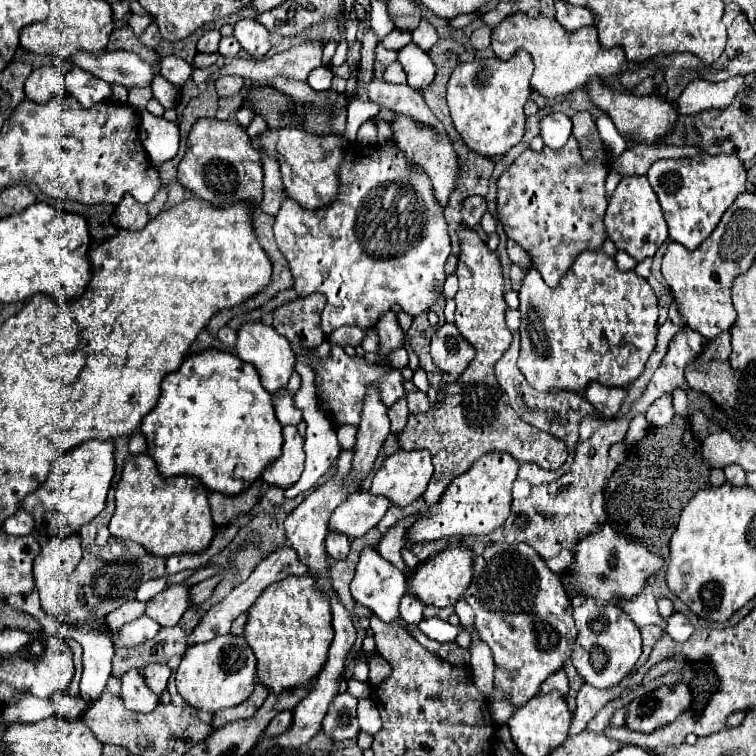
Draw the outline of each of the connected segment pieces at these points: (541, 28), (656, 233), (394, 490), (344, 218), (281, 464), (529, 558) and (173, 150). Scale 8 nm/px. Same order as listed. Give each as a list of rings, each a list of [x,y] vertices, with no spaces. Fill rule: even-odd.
[[[514,13],[512,17],[506,17],[500,27],[492,29],[492,51],[498,59],[510,59],[520,49],[526,51],[534,61],[532,89],[546,97],[558,97],[578,87],[586,87],[590,77],[600,77],[606,81],[608,77],[618,75],[626,65],[626,57],[620,47],[604,49],[600,45],[596,27],[564,33],[564,29],[560,29],[560,23],[544,15],[528,17],[526,13]]]
[[[632,175],[620,181],[606,211],[606,229],[608,237],[616,243],[616,247],[632,255],[638,263],[646,257],[654,257],[658,247],[668,239],[668,227],[662,207],[644,175]]]
[[[398,451],[390,455],[372,479],[370,493],[382,495],[398,507],[420,499],[432,477],[428,451]]]
[[[358,145],[344,147],[344,161],[338,169],[340,187],[336,199],[320,209],[304,209],[294,199],[284,199],[274,217],[274,237],[278,249],[288,261],[294,277],[294,291],[304,297],[322,293],[326,307],[322,311],[322,331],[330,335],[342,325],[356,325],[360,329],[374,327],[378,319],[398,303],[410,309],[410,317],[418,317],[436,303],[444,289],[444,263],[452,251],[444,207],[434,199],[434,187],[426,173],[408,163],[398,147]],[[370,253],[388,253],[388,257],[374,257]]]
[[[294,425],[284,427],[284,447],[282,455],[262,473],[262,479],[268,485],[288,489],[288,485],[296,483],[304,469],[304,439],[298,435]]]
[[[492,543],[484,549],[482,555],[474,559],[474,575],[468,591],[464,593],[464,599],[476,613],[476,629],[480,639],[484,639],[492,651],[496,663],[496,689],[500,689],[516,707],[522,707],[540,691],[540,685],[548,675],[562,669],[564,661],[572,653],[572,645],[578,635],[572,617],[572,605],[560,577],[546,567],[544,559],[530,545]]]
[[[148,111],[140,113],[142,127],[146,129],[148,137],[144,141],[144,149],[154,165],[162,165],[164,161],[172,159],[178,153],[178,125],[170,123],[162,117],[154,117]]]

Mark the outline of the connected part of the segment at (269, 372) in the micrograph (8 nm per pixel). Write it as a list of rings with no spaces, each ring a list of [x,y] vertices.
[[[260,321],[244,323],[238,329],[238,339],[236,339],[234,349],[236,349],[236,357],[240,357],[242,361],[252,363],[256,367],[260,381],[262,381],[262,387],[270,393],[276,393],[278,389],[282,389],[294,371],[294,351],[290,347],[290,343],[284,337],[280,337],[274,327],[264,325]]]

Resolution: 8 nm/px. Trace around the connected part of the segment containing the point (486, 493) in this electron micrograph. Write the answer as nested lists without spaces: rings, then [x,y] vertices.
[[[492,451],[480,457],[464,475],[446,489],[442,501],[428,507],[428,511],[418,517],[412,527],[412,541],[438,541],[444,537],[464,537],[464,535],[486,535],[502,527],[510,515],[512,505],[512,483],[516,479],[518,465],[512,461],[510,453]]]

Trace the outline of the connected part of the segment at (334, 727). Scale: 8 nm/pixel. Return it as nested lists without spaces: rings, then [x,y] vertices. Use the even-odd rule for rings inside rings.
[[[348,691],[336,695],[336,701],[332,701],[324,717],[322,731],[332,741],[346,741],[346,739],[356,737],[360,733],[358,719],[356,719],[356,707],[358,707],[358,699],[352,697]]]

